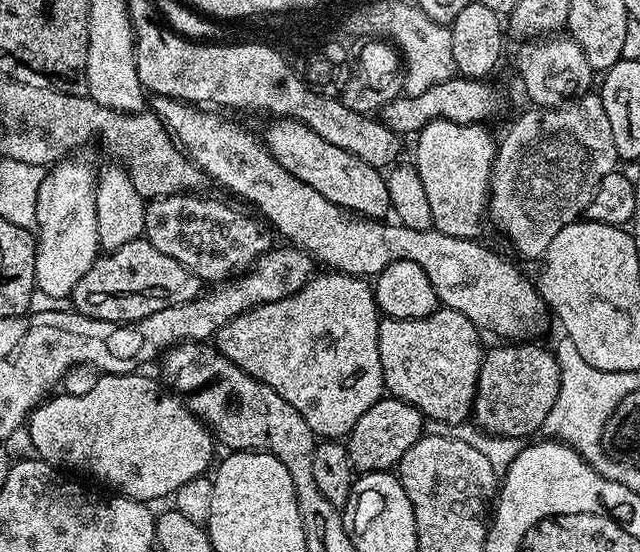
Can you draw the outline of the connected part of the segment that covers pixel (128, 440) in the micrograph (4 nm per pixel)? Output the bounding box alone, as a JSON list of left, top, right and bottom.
[26,371,214,503]

